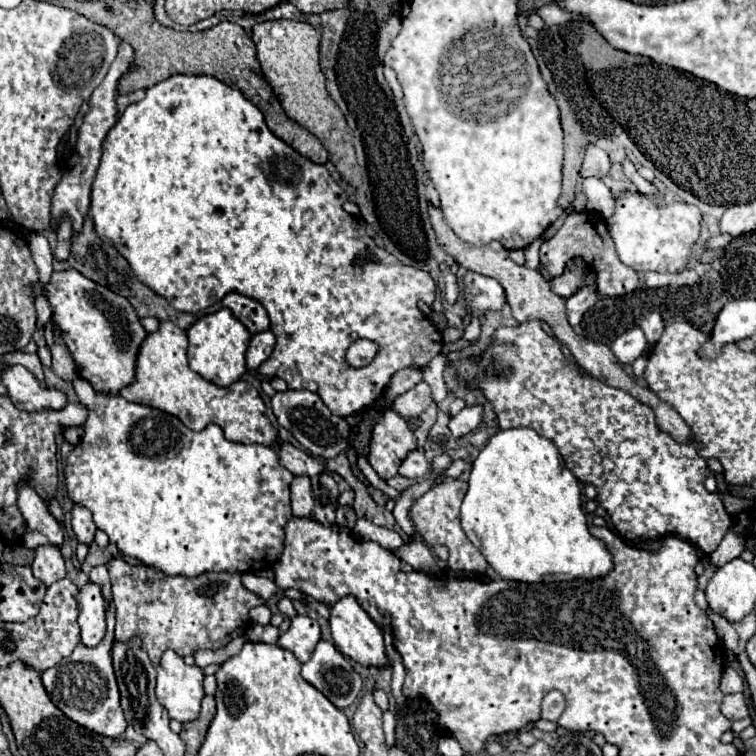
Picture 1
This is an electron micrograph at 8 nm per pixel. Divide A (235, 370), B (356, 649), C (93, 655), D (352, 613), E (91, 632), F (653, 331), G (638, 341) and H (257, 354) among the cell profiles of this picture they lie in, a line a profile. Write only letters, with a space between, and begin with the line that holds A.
A
B D
C
E
F
G
H

